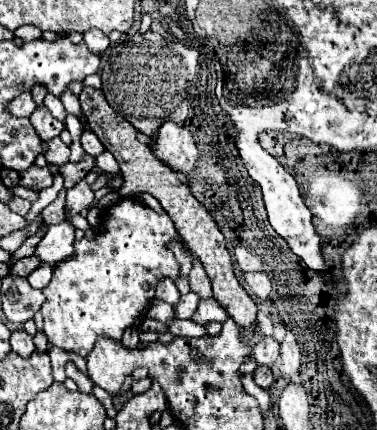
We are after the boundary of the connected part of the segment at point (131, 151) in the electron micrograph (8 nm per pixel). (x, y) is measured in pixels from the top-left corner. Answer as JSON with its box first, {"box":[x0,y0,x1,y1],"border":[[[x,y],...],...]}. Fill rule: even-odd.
{"box":[78,88,258,330],"border":[[[84,88],[78,98],[80,98],[82,112],[88,120],[88,128],[100,138],[100,142],[106,146],[106,150],[112,152],[114,158],[120,164],[120,172],[124,174],[124,182],[118,190],[120,196],[136,196],[136,194],[142,194],[142,192],[152,194],[162,204],[166,214],[172,218],[172,222],[176,226],[176,232],[184,238],[186,248],[192,254],[196,254],[200,258],[200,262],[204,264],[206,274],[210,276],[210,282],[212,282],[214,298],[228,310],[228,316],[234,318],[244,330],[252,328],[258,308],[256,308],[254,300],[248,296],[248,292],[236,280],[232,260],[230,260],[230,254],[226,250],[224,234],[216,226],[210,212],[192,196],[190,188],[176,176],[176,172],[172,168],[168,168],[168,164],[164,166],[164,162],[156,158],[150,144],[140,142],[138,130],[108,106],[108,102],[106,102],[106,98],[100,90]]]}

